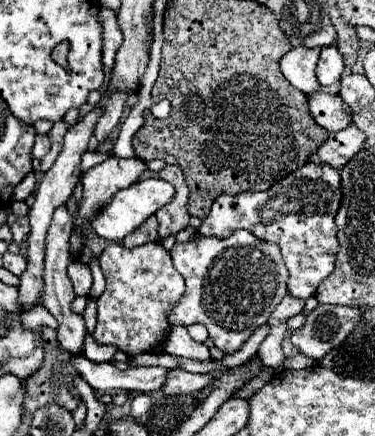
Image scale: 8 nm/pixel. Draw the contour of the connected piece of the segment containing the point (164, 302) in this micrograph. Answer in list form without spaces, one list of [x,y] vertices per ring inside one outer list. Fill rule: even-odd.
[[[116,242],[102,252],[100,266],[106,278],[106,290],[98,298],[98,322],[94,330],[94,340],[102,346],[114,346],[128,356],[140,356],[144,352],[162,352],[162,346],[170,332],[170,322],[166,320],[166,316],[170,316],[170,308],[174,308],[174,304],[178,304],[178,298],[182,298],[184,288],[184,280],[174,268],[170,252],[164,250],[160,242],[146,242],[134,248],[126,248],[124,244]]]

